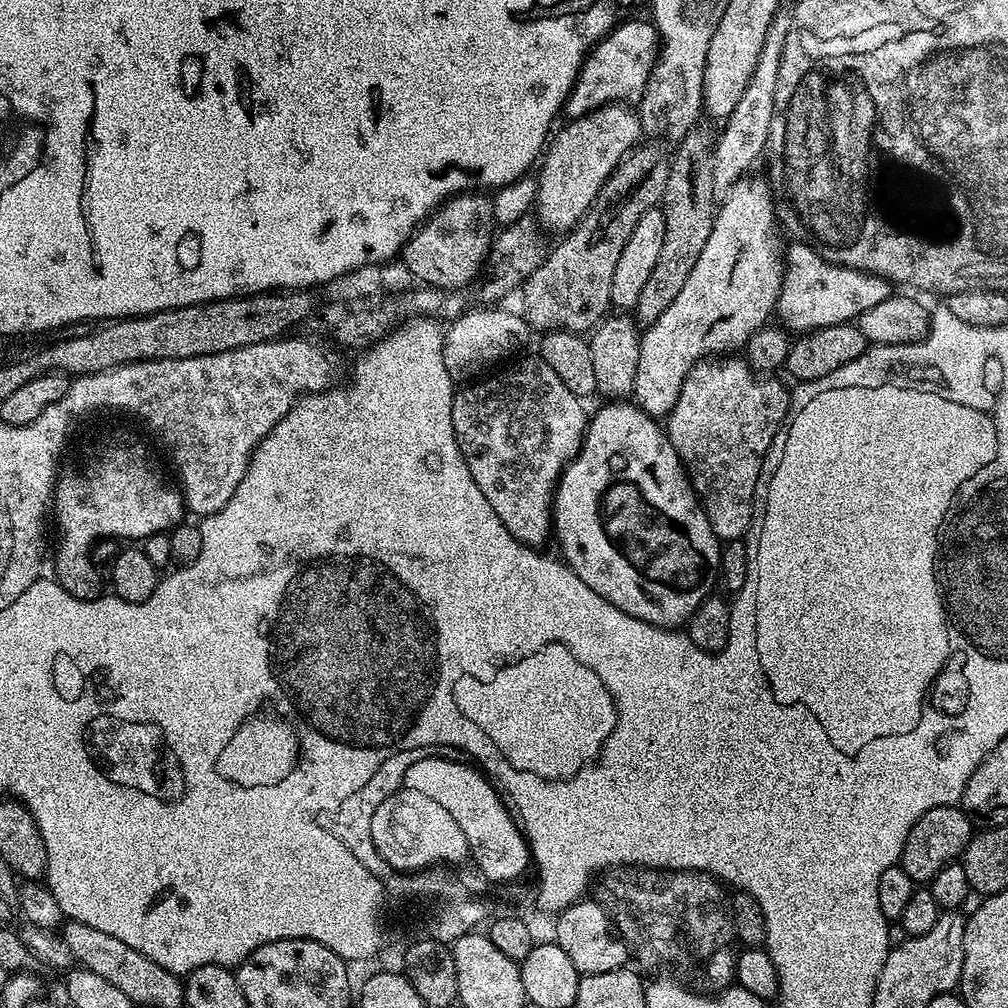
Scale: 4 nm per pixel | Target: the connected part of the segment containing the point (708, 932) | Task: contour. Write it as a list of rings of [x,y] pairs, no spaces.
[[[628,870],[623,874],[612,874],[608,881],[604,884],[604,889],[598,895],[598,903],[604,907],[604,911],[608,913],[608,919],[612,921],[615,931],[630,945],[631,951],[645,964],[648,968],[668,968],[672,967],[675,979],[681,984],[692,990],[703,990],[708,994],[715,994],[731,985],[736,975],[736,957],[738,955],[738,941],[736,933],[733,929],[733,922],[729,913],[724,912],[716,903],[720,900],[721,885],[709,873],[706,872],[669,872],[665,871],[661,874],[656,870]]]

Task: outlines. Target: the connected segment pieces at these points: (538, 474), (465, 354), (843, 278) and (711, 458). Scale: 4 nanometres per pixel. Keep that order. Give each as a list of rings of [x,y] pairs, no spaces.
[[[532,354],[528,358],[518,361],[514,366],[510,367],[504,374],[500,376],[492,376],[476,385],[476,383],[467,385],[462,392],[457,391],[453,395],[451,406],[451,421],[454,422],[455,438],[458,442],[459,452],[462,454],[466,466],[470,470],[470,474],[474,478],[474,482],[478,482],[478,490],[482,490],[482,494],[486,494],[486,502],[490,502],[490,506],[494,506],[494,514],[498,514],[500,521],[506,526],[506,530],[510,530],[510,534],[523,544],[529,544],[531,548],[539,549],[540,544],[544,544],[554,532],[554,497],[556,494],[556,486],[560,483],[560,475],[583,448],[584,434],[587,431],[588,413],[586,414],[582,404],[581,397],[567,389],[566,384],[562,382],[558,374],[550,368],[538,354]]]
[[[472,310],[454,320],[445,331],[443,358],[453,381],[469,381],[488,366],[512,353],[530,335],[528,323],[519,313],[504,310]]]
[[[792,248],[792,265],[786,275],[788,283],[780,287],[775,315],[780,316],[779,323],[792,334],[811,334],[818,328],[855,321],[894,292],[893,285],[881,276],[827,264],[822,258],[812,256],[808,248]]]
[[[708,358],[696,364],[695,367],[690,370],[690,374],[684,379],[682,390],[678,394],[678,402],[672,407],[672,411],[669,412],[666,417],[666,435],[668,437],[668,442],[674,446],[680,463],[683,464],[684,471],[688,474],[688,480],[692,483],[693,490],[696,491],[696,498],[704,508],[706,518],[710,522],[710,526],[714,530],[717,540],[721,542],[729,542],[731,540],[743,541],[745,539],[748,527],[752,524],[752,499],[756,496],[756,479],[760,476],[760,467],[764,464],[764,455],[771,450],[772,443],[776,440],[776,435],[778,435],[778,440],[790,416],[790,392],[787,392],[778,381],[772,380],[776,378],[761,378],[750,367],[747,359],[732,359],[736,358]]]

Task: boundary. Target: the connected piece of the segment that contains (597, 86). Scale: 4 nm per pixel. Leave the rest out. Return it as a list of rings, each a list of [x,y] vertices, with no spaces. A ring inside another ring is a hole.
[[[629,18],[623,24],[616,25],[589,52],[580,68],[576,84],[572,87],[572,93],[568,95],[566,112],[569,112],[569,117],[585,116],[586,113],[613,102],[639,101],[660,50],[660,36],[656,32],[656,25],[644,20]]]

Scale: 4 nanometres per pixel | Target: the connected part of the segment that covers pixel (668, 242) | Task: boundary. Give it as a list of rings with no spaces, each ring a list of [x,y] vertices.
[[[693,130],[685,134],[684,139],[679,141],[677,148],[680,149],[677,150],[676,156],[674,152],[674,157],[671,159],[668,181],[662,201],[662,211],[666,222],[662,254],[658,256],[658,266],[654,266],[654,274],[650,274],[646,286],[642,286],[642,294],[638,298],[634,309],[635,319],[644,326],[653,324],[664,313],[666,306],[670,306],[670,302],[674,302],[674,298],[678,298],[678,290],[682,290],[686,278],[690,278],[690,270],[694,270],[694,262],[698,262],[698,254],[702,254],[702,246],[706,246],[706,238],[710,238],[710,230],[714,219],[714,204],[712,208],[714,136],[711,136],[708,132]]]

